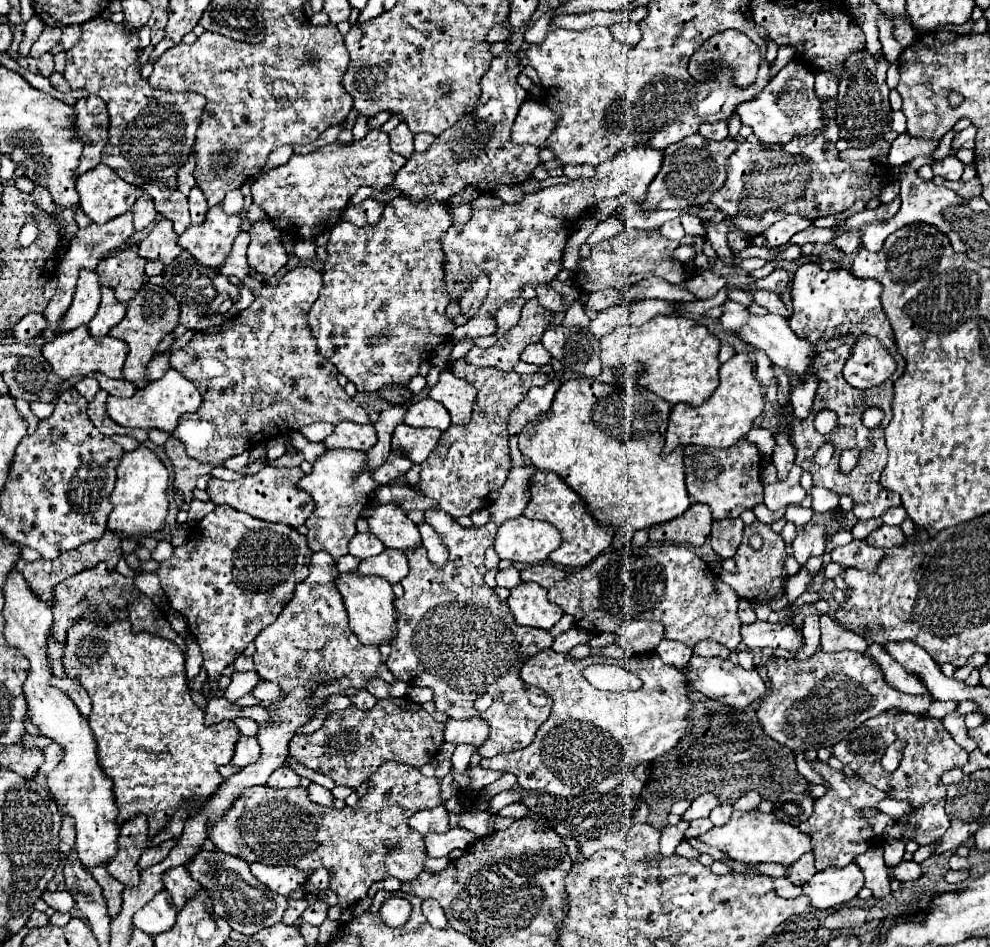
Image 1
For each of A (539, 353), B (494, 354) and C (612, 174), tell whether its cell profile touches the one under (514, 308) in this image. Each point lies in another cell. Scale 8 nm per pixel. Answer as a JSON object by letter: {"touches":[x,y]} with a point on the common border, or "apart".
{"A":"apart","B":{"touches":[519,317]},"C":{"touches":[499,308]}}

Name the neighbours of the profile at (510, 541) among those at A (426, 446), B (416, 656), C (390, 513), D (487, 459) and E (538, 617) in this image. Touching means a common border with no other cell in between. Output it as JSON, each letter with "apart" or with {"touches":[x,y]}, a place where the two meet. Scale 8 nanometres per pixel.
{"A":"apart","B":{"touches":[501,524]},"C":"apart","D":"apart","E":"apart"}

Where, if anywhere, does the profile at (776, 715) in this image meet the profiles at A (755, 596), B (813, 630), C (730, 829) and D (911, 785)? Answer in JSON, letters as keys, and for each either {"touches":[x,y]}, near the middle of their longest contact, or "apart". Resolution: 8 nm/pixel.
{"A":"apart","B":{"touches":[807,657]},"C":"apart","D":{"touches":[875,716]}}

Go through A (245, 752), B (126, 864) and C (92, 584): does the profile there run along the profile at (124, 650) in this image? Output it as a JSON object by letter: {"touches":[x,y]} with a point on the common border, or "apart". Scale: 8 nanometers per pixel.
{"A":{"touches":[234,749]},"B":{"touches":[137,815]},"C":{"touches":[138,632]}}

